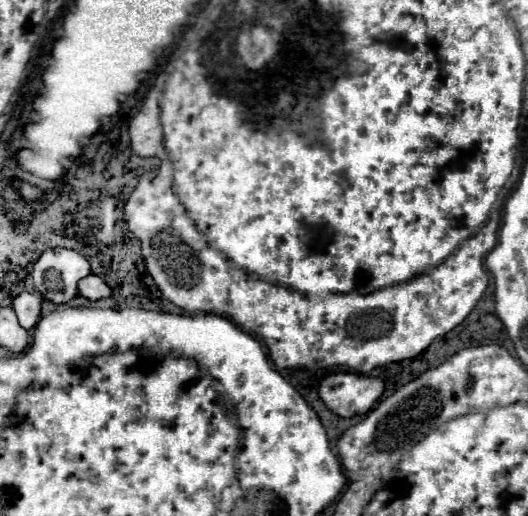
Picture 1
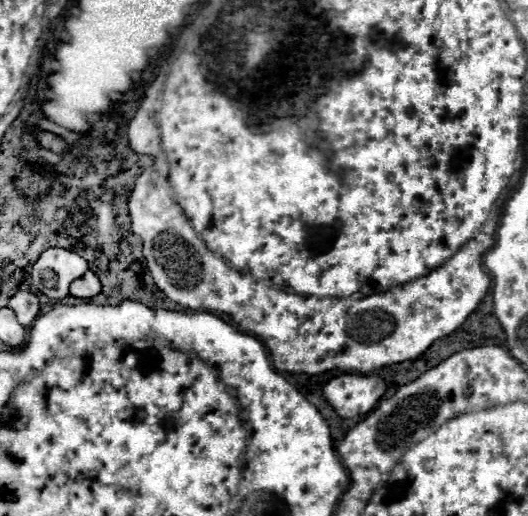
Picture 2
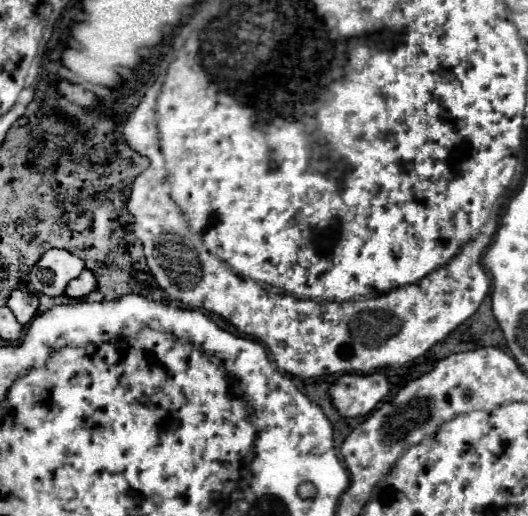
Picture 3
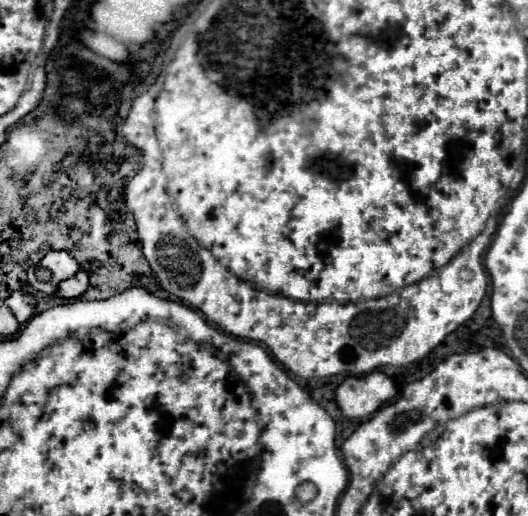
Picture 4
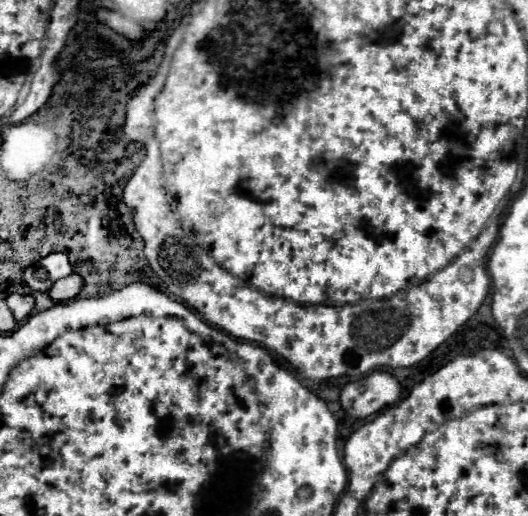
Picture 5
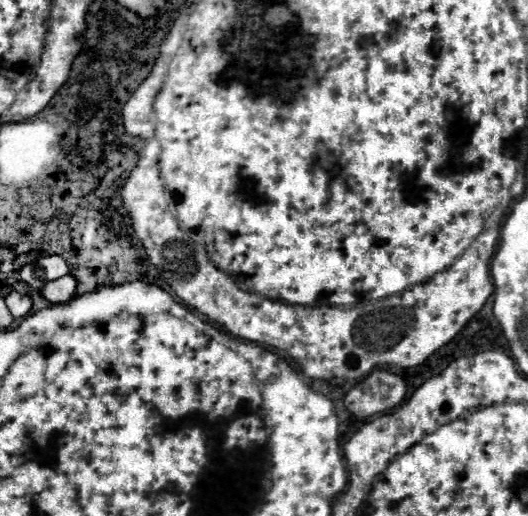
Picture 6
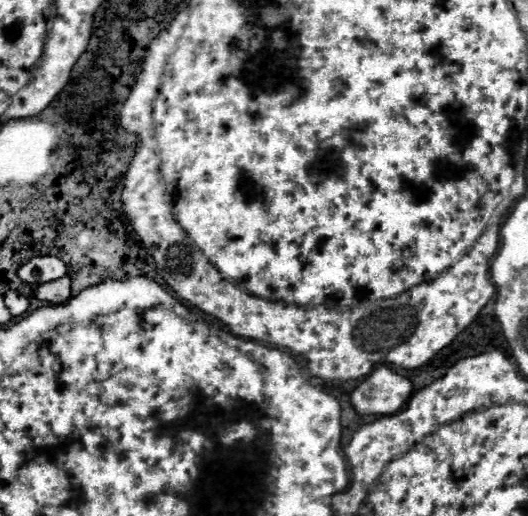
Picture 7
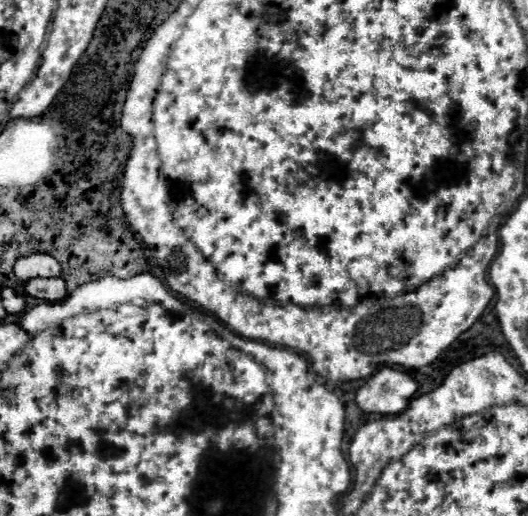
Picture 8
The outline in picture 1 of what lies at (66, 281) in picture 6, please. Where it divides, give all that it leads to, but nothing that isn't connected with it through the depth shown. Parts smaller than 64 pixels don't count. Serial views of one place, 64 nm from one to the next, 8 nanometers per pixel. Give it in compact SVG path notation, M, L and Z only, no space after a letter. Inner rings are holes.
M90 274L88 278L84 278L78 284L78 292L80 296L88 298L88 300L100 300L100 298L110 298L112 296L112 288L98 276Z

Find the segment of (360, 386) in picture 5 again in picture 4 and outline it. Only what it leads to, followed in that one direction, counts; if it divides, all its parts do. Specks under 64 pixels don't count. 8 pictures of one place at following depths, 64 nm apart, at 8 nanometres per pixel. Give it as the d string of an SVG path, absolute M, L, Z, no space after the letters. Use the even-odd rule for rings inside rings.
M372 372L364 378L346 378L336 388L334 400L344 416L362 418L376 412L386 400L394 396L394 382L382 372Z

